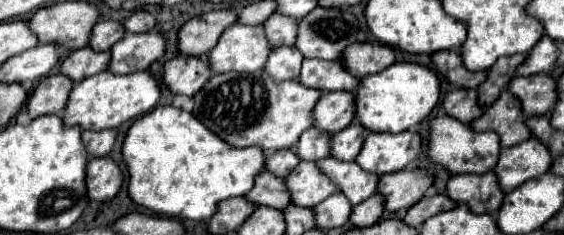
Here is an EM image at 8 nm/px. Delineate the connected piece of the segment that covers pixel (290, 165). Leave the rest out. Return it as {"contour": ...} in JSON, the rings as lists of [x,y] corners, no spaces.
{"contour":[[[287,148],[287,150],[273,152],[273,154],[267,158],[265,168],[267,168],[269,172],[273,172],[275,176],[285,178],[287,172],[291,172],[299,162],[301,162],[301,160],[299,160],[299,156],[295,154],[295,150],[293,150],[293,148]]]}

